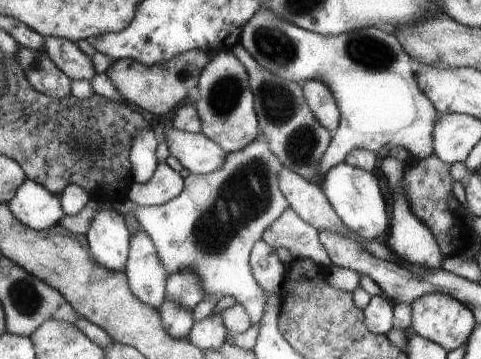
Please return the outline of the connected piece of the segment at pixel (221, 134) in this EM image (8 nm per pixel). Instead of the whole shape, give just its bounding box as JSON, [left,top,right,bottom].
[194,51,260,155]

